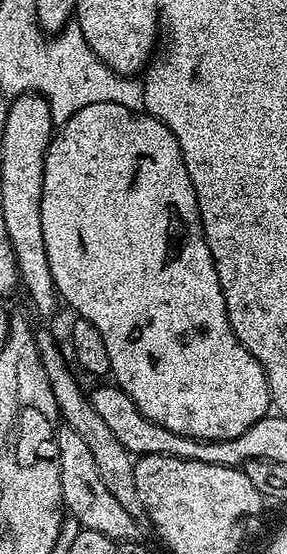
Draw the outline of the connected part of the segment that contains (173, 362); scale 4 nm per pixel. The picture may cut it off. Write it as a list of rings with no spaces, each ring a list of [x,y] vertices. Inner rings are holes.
[[[91,103],[91,107],[83,107],[83,111],[60,126],[53,142],[49,144],[45,156],[41,210],[47,263],[51,267],[60,300],[64,304],[66,301],[77,312],[78,318],[99,327],[99,335],[103,335],[103,343],[107,343],[107,355],[111,355],[112,380],[117,388],[131,398],[135,407],[143,411],[147,419],[159,423],[159,427],[167,427],[167,431],[173,431],[175,435],[200,441],[223,441],[243,435],[249,427],[270,412],[269,380],[265,368],[258,363],[255,355],[247,352],[231,327],[225,292],[219,283],[217,268],[201,226],[195,187],[187,175],[187,167],[183,163],[183,155],[175,135],[160,119],[151,117],[144,111],[136,113],[127,107],[119,107],[119,103]]]

